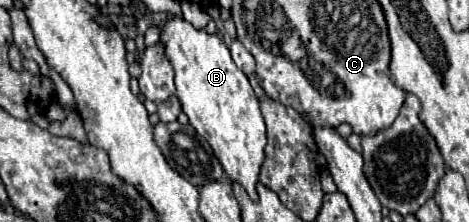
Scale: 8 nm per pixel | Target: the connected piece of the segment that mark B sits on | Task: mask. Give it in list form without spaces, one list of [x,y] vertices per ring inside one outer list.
[[[181,17],[169,19],[161,31],[165,53],[175,69],[177,99],[193,129],[207,139],[215,157],[223,165],[227,177],[247,191],[251,201],[257,201],[259,169],[265,161],[267,133],[259,101],[245,73],[233,63],[223,39],[195,29]]]

